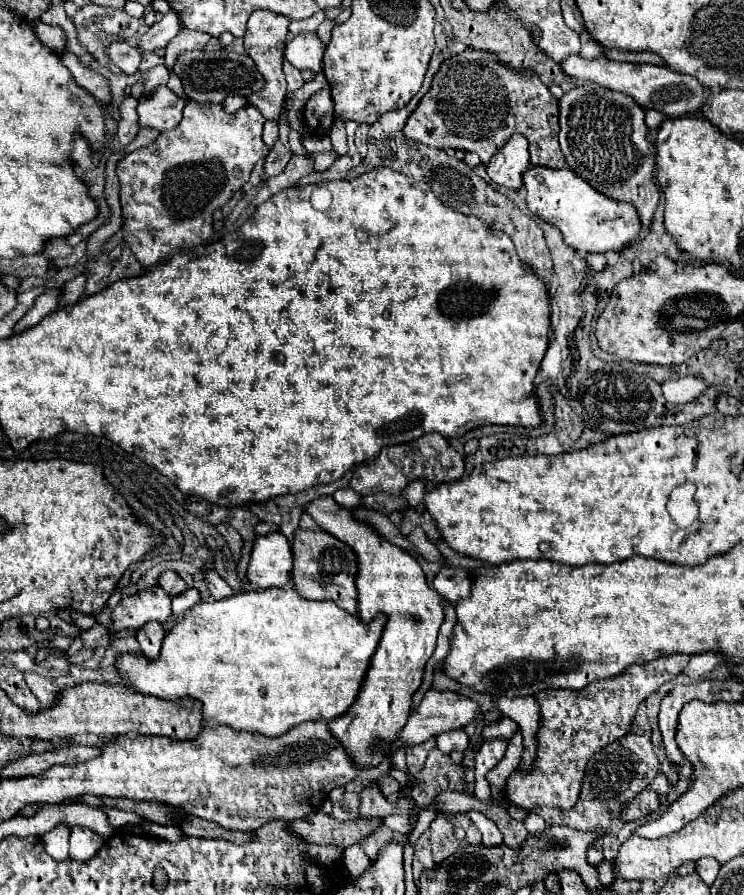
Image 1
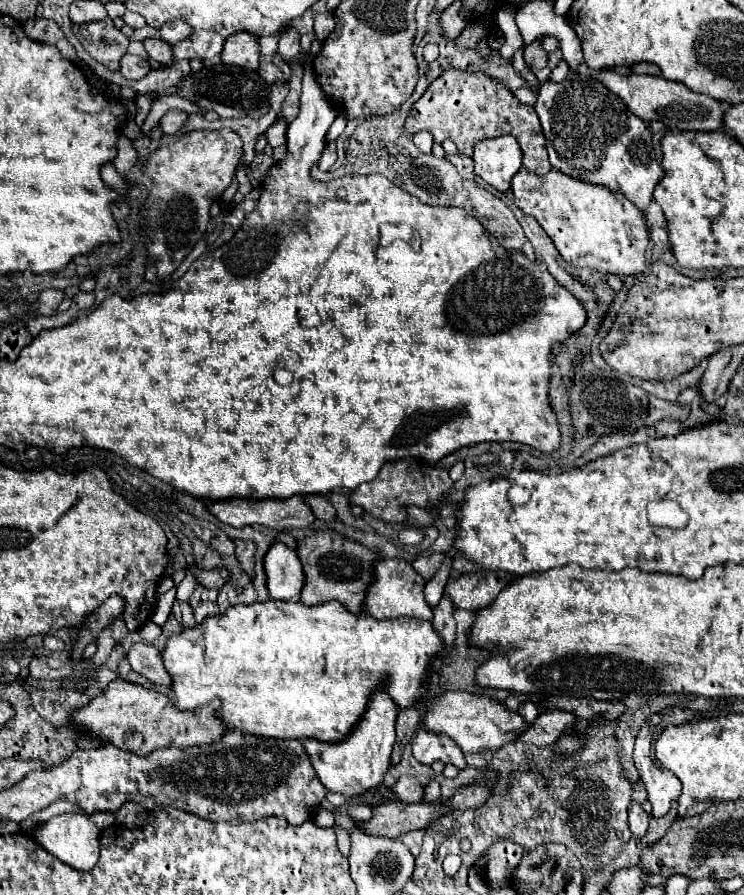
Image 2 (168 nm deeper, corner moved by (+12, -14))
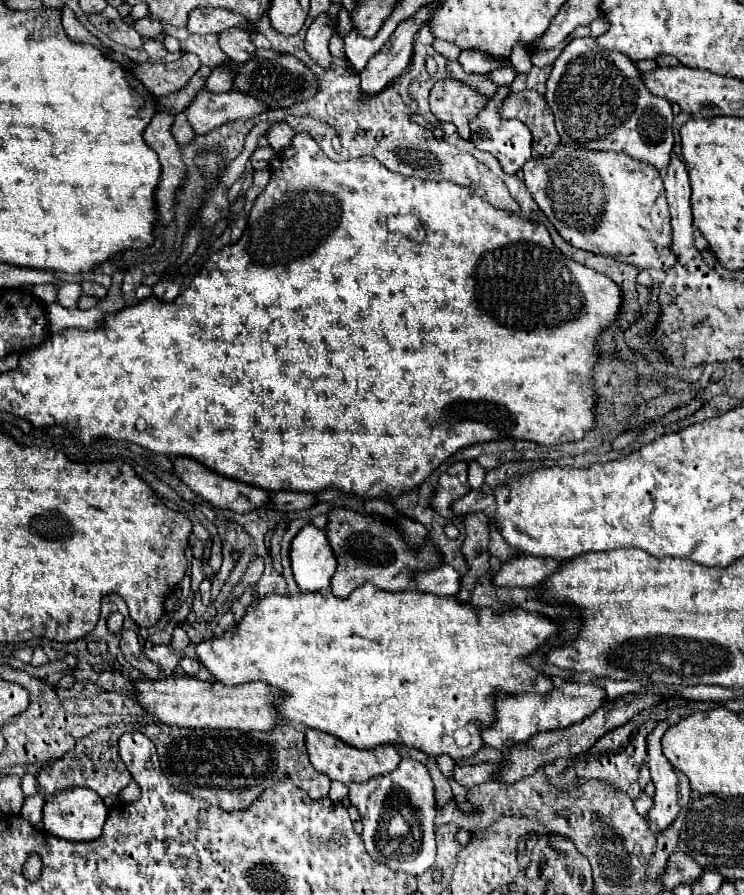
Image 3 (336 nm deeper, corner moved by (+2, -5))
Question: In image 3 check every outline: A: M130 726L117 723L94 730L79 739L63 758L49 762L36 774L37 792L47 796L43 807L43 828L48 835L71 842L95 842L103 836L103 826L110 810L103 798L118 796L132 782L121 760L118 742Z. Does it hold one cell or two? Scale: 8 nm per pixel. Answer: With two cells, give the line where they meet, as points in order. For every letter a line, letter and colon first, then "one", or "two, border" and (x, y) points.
A: two, border (47, 796), (55, 795), (64, 789), (87, 787), (102, 798)

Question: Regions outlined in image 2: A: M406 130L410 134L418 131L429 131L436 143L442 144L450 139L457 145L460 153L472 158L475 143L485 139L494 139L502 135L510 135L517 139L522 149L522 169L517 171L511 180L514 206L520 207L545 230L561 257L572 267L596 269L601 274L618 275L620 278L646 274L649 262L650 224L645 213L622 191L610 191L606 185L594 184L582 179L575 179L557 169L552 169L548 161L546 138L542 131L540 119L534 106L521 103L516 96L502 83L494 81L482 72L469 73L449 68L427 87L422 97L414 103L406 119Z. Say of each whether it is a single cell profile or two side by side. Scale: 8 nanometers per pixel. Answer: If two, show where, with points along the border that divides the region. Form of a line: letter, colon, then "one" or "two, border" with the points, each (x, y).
A: two, border (522, 168), (524, 167), (537, 174), (542, 174), (551, 169)

